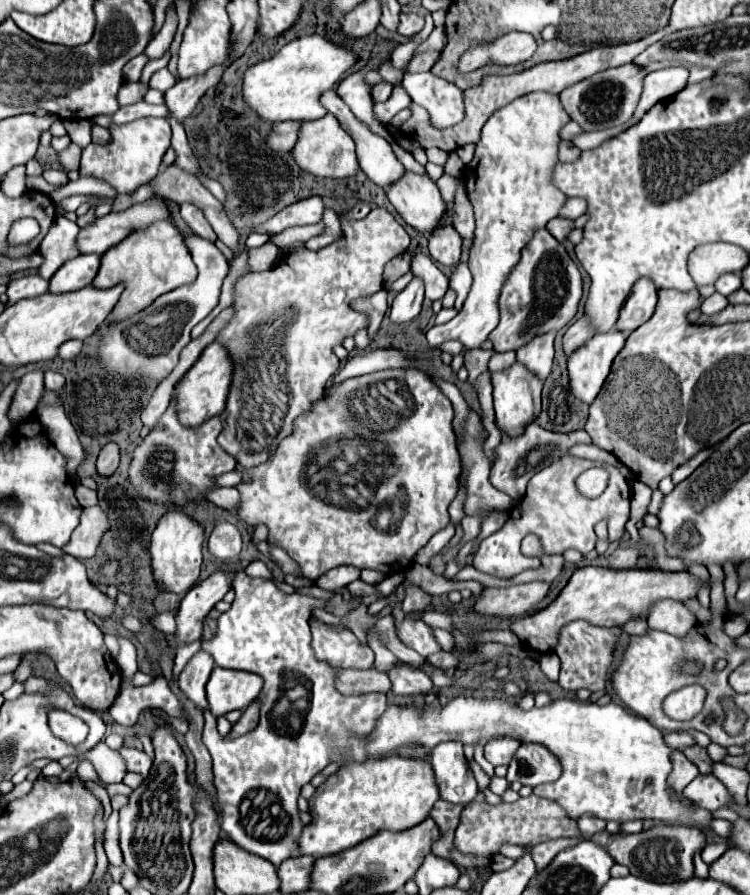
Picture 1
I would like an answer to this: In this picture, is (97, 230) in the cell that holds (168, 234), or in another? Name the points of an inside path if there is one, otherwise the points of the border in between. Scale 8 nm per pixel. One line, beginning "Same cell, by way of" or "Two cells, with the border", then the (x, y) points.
Two cells, with the border (101, 256), (110, 247), (120, 243), (122, 239), (125, 239), (136, 229), (146, 228), (154, 221), (172, 221)

